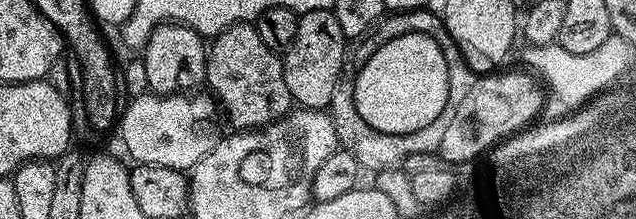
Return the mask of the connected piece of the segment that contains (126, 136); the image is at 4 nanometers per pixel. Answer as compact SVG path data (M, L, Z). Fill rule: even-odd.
M147 94L131 99L130 105L121 109L122 144L134 164L189 170L196 166L196 162L200 162L200 158L211 152L220 139L216 100L210 94L194 95L198 94Z

